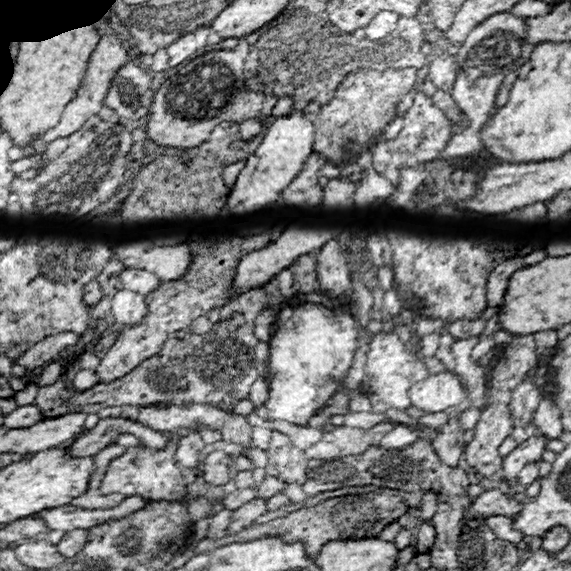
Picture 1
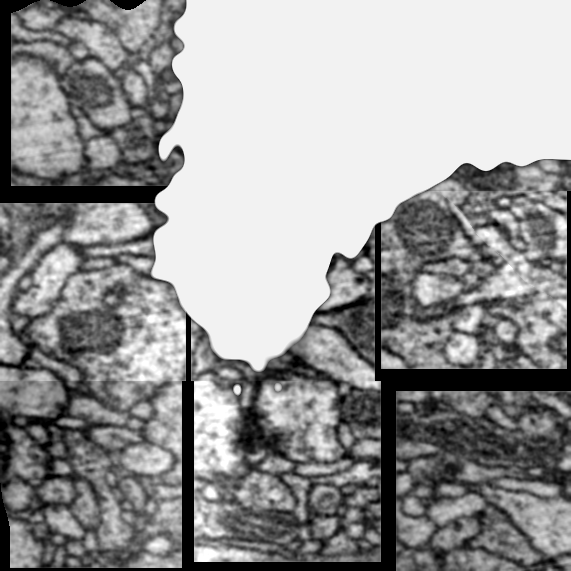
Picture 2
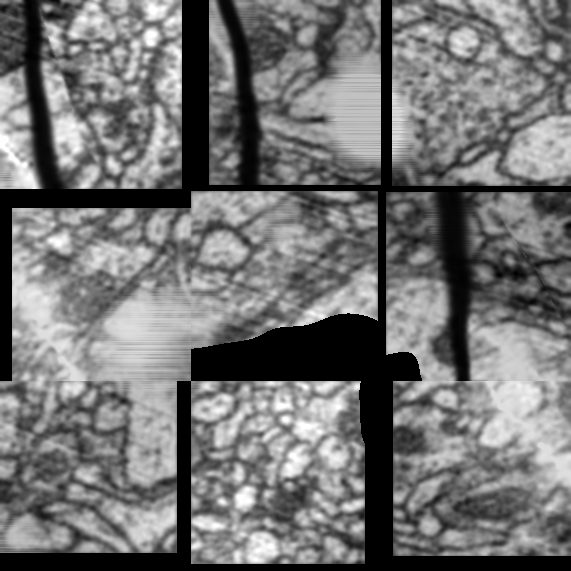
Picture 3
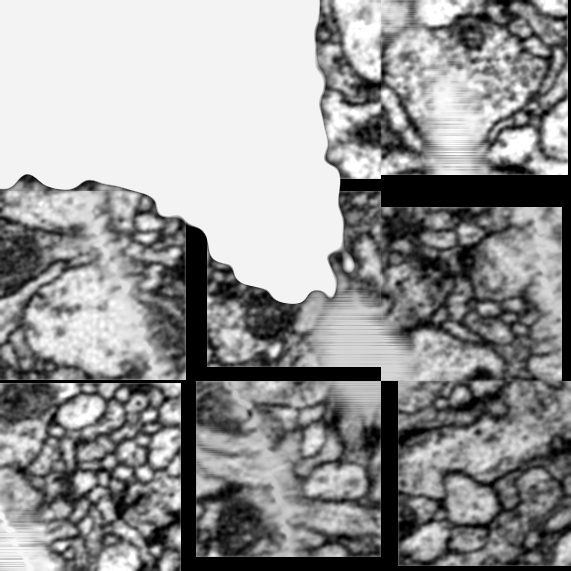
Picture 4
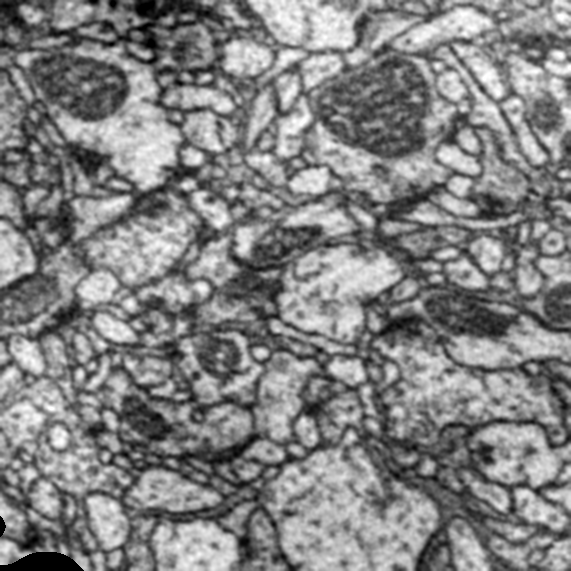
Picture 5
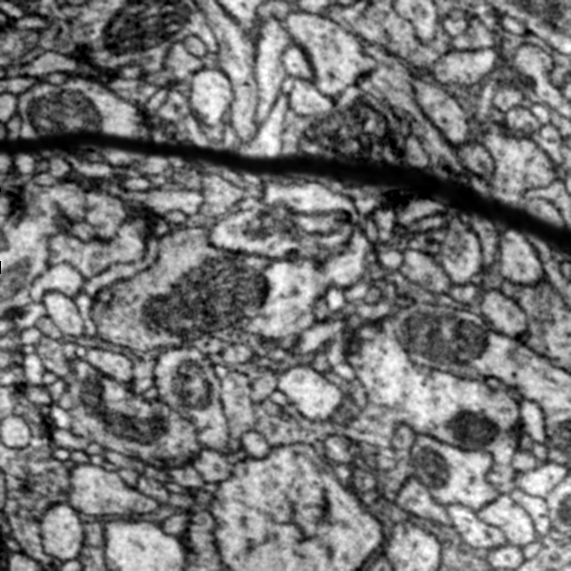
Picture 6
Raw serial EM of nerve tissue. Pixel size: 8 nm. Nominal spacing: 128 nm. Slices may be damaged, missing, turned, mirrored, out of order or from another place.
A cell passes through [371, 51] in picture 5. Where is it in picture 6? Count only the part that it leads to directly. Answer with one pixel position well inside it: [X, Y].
[339, 59]

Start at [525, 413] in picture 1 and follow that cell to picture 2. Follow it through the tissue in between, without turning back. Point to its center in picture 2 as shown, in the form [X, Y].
[86, 507]

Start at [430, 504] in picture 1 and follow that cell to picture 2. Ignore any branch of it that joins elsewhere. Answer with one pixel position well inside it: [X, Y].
[156, 546]

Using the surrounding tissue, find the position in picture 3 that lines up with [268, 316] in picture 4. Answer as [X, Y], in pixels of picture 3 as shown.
[86, 298]

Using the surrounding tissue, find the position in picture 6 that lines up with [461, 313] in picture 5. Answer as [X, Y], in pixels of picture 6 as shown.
[426, 328]

